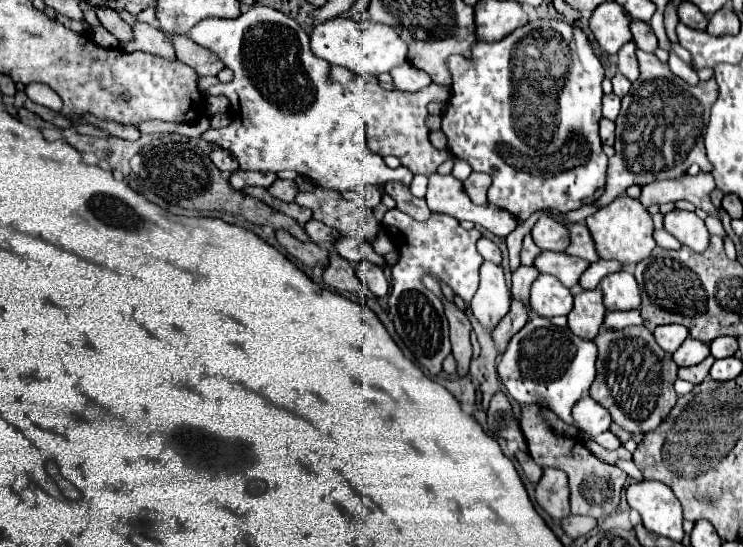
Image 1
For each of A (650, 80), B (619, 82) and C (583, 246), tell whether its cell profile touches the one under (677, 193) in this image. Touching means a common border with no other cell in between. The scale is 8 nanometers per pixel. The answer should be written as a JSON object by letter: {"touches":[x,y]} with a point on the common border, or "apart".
{"A":{"touches":[663,179]},"B":"apart","C":"apart"}

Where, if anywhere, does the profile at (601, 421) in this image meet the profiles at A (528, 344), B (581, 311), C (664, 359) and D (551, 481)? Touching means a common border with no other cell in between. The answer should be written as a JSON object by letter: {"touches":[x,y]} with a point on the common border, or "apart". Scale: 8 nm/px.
{"A":{"touches":[574,405]},"B":"apart","C":{"touches":[601,405]},"D":"apart"}

